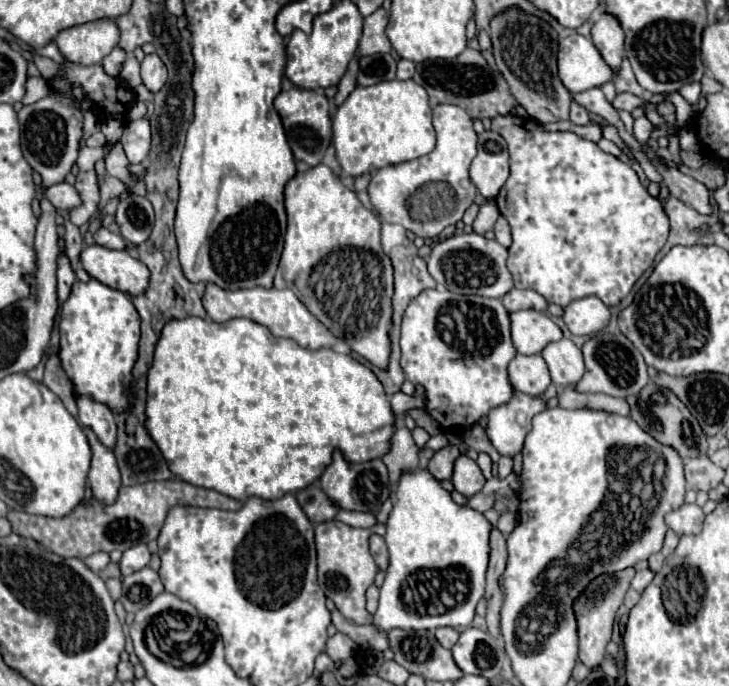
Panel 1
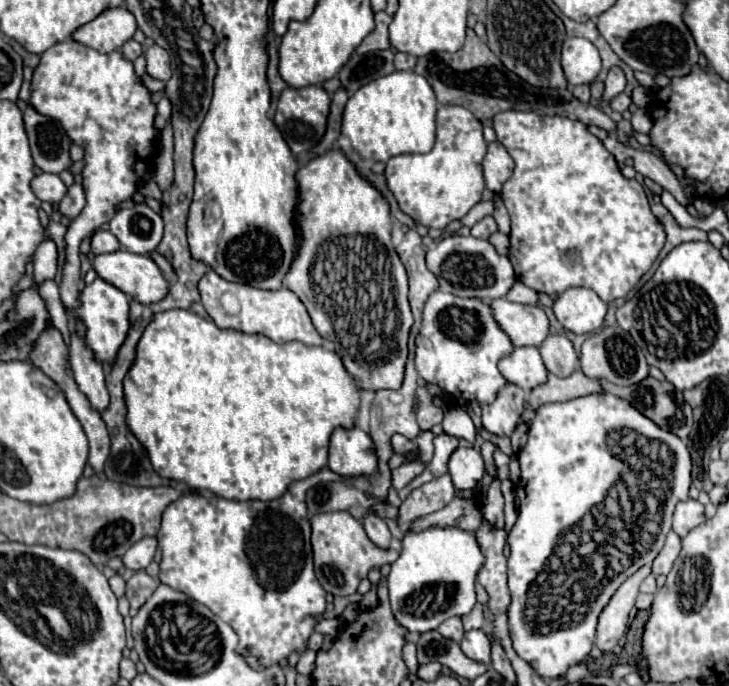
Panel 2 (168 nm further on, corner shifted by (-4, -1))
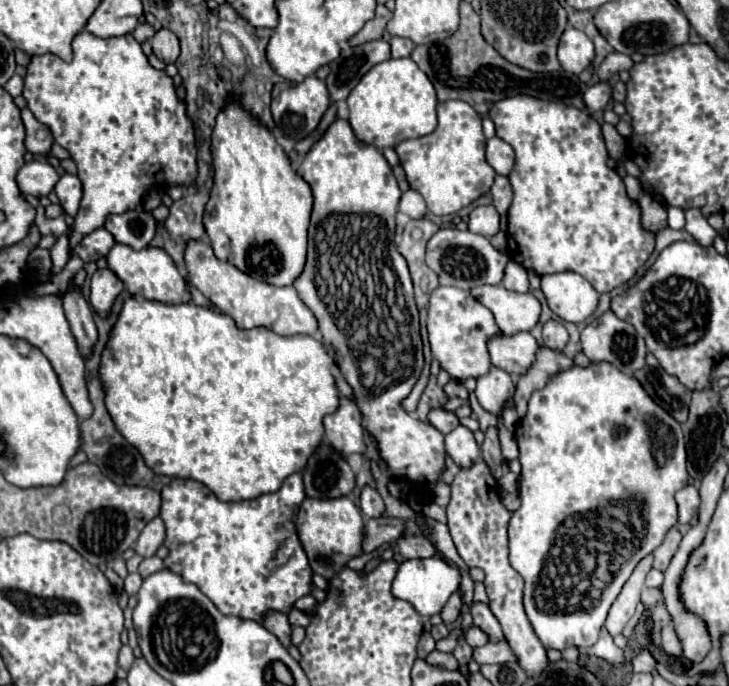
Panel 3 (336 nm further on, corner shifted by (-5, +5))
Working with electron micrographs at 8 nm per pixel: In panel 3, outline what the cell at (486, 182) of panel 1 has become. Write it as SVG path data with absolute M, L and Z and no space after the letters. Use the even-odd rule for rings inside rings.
M494 136L488 140L486 146L486 160L488 164L502 176L510 174L512 166L514 166L514 150L510 144L506 144L502 138Z

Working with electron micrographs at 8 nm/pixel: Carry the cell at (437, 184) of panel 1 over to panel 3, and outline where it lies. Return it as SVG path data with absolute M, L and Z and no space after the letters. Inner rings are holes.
M448 100L438 104L438 126L432 134L404 140L396 146L400 164L406 172L412 190L418 190L428 210L436 216L456 214L490 190L496 172L486 162L486 138L482 134L482 120L476 110L462 100Z

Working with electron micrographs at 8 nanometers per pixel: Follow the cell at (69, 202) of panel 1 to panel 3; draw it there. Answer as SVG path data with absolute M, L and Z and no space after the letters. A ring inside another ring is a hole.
M44 160L26 162L16 174L18 188L24 194L32 194L32 196L38 196L38 198L48 196L54 190L58 178L60 176L56 174L56 170Z

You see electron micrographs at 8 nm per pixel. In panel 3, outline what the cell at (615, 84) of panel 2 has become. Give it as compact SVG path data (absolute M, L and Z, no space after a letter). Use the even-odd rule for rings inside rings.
M598 82L594 86L590 86L586 92L584 92L584 106L588 112L598 112L598 110L604 110L608 100L612 98L612 88L610 84L606 82Z

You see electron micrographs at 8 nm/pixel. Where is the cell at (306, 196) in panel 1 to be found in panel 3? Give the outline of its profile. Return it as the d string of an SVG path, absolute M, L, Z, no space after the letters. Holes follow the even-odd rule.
M336 118L328 126L324 136L310 148L298 168L298 174L312 188L314 210L308 228L306 268L294 282L294 288L298 290L300 300L314 312L318 328L324 336L322 344L326 346L342 376L352 388L354 402L362 412L362 426L376 440L378 454L386 464L386 474L394 480L404 480L414 486L416 492L420 492L418 496L422 504L430 504L430 488L440 480L442 472L446 470L446 450L444 434L440 434L440 430L436 430L430 422L418 420L414 414L408 414L402 408L402 400L408 398L412 386L420 378L424 354L410 272L406 260L396 250L394 238L390 234L394 232L394 214L400 200L398 182L382 152L370 144L360 142L354 136L348 120L342 118ZM392 370L398 370L400 376L394 376Z

